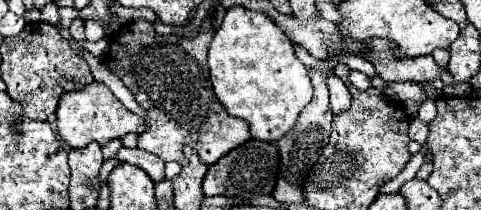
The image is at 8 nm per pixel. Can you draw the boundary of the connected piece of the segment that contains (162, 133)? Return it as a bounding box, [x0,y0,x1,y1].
[105,17,251,165]

